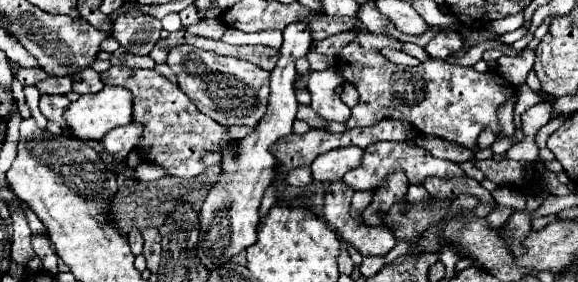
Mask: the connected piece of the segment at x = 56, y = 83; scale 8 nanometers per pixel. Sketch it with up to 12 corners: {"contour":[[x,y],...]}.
{"contour":[[48,77],[38,85],[40,93],[70,93],[72,79]]}

